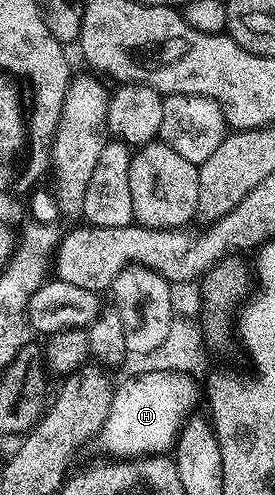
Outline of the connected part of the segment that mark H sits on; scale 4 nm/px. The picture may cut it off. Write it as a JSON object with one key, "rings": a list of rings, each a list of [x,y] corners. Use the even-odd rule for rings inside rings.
{"rings":[[[152,372],[131,376],[113,389],[110,411],[100,426],[102,448],[114,458],[141,458],[173,449],[183,424],[198,400],[196,380],[183,372]]]}

